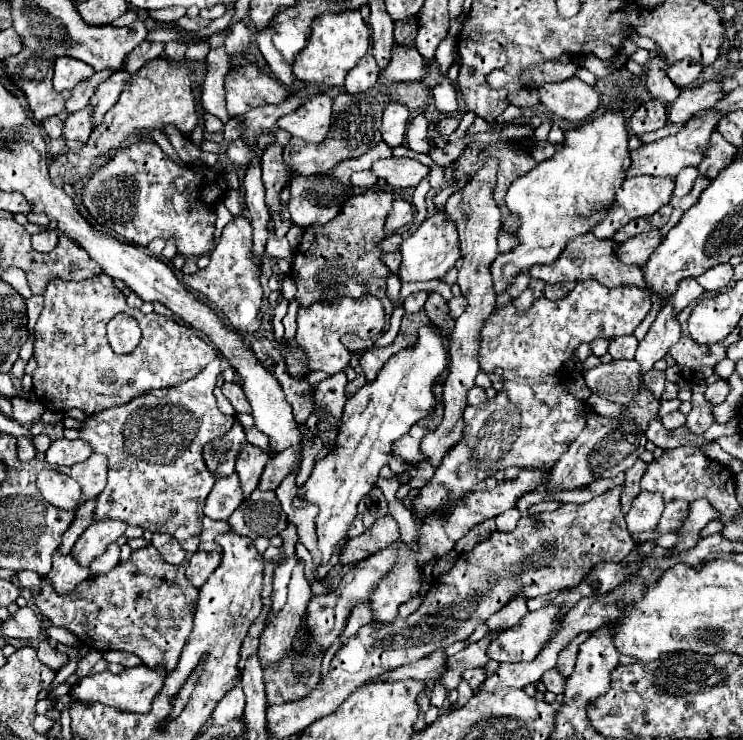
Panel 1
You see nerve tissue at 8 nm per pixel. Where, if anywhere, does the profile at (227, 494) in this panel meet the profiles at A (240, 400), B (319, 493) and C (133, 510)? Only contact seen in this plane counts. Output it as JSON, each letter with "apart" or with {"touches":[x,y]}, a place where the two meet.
{"A":"apart","B":"apart","C":{"touches":[206,497]}}

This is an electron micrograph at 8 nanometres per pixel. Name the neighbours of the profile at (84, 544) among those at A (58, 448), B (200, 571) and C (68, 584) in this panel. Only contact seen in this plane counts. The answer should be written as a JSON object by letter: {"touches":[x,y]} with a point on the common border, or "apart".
{"A":"apart","B":"apart","C":{"touches":[77,561]}}

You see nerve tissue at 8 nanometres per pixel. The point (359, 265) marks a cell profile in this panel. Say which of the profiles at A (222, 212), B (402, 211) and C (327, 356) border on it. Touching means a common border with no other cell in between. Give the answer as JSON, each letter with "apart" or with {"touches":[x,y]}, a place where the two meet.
{"A":"apart","B":{"touches":[387,214]},"C":{"touches":[354,298]}}

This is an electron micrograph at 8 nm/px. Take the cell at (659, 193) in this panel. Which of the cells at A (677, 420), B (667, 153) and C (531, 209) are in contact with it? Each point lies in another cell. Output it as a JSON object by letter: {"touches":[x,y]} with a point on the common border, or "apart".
{"A":"apart","B":{"touches":[651,175]},"C":{"touches":[609,206]}}

